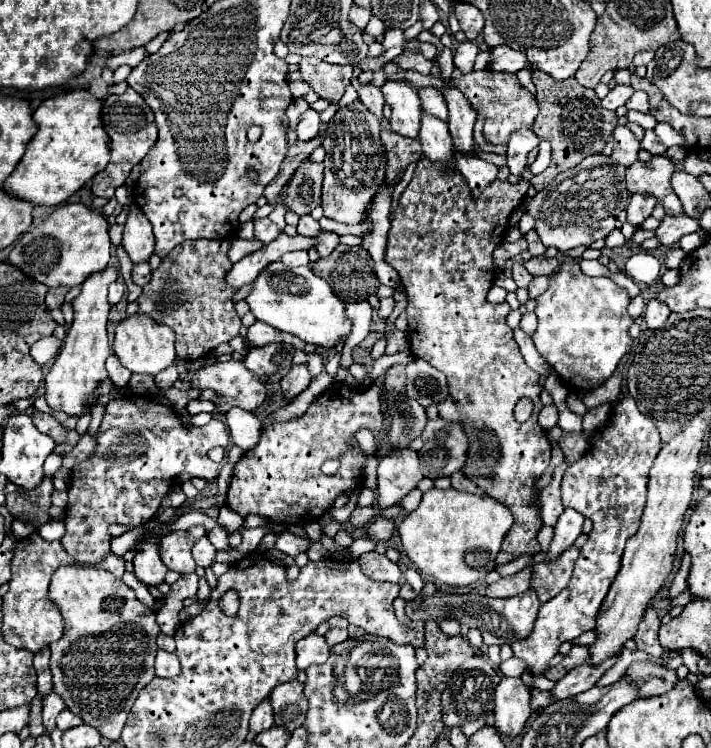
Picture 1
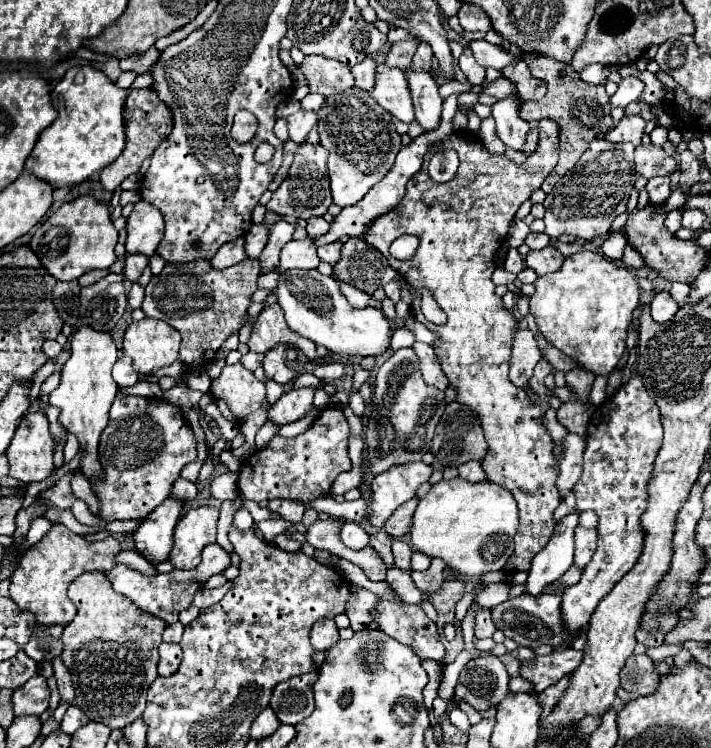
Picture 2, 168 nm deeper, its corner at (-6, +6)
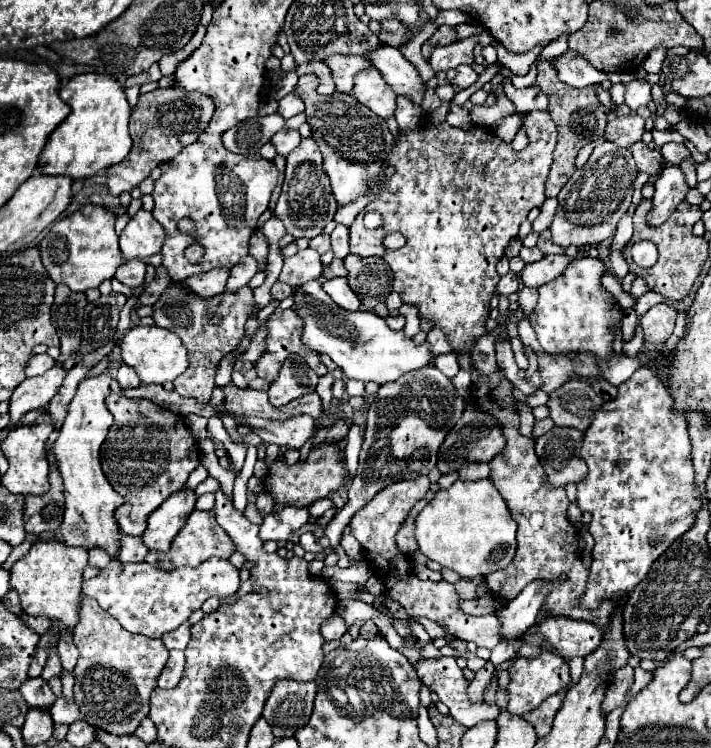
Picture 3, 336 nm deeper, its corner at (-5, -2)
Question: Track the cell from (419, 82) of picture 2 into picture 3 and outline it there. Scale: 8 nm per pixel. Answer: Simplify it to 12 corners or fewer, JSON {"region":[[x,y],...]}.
{"region":[[398,49],[368,51],[372,67],[394,89],[422,103],[424,81]]}

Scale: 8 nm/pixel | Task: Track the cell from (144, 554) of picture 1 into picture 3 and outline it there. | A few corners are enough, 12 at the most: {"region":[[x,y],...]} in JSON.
{"region":[[184,487],[148,519],[142,539],[168,551],[194,511],[198,495]]}

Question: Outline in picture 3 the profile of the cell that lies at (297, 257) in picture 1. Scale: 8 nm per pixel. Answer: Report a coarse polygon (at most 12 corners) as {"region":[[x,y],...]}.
{"region":[[308,247],[284,259],[280,281],[300,287],[322,275]]}

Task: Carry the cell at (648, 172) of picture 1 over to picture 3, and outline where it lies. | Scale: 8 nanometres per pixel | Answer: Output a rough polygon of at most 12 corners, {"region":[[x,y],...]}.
{"region":[[644,143],[630,147],[638,171],[650,177],[664,167],[660,151]]}

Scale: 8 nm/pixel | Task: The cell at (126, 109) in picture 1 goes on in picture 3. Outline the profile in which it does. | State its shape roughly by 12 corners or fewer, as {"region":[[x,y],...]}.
{"region":[[182,87],[140,95],[132,151],[108,169],[112,195],[154,167],[210,123],[208,95]]}

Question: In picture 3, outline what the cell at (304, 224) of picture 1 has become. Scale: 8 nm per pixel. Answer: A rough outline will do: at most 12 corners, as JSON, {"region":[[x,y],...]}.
{"region":[[318,235],[310,247],[320,255],[330,251],[330,235]]}

